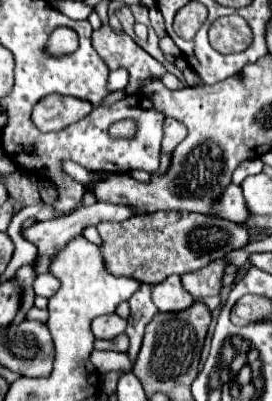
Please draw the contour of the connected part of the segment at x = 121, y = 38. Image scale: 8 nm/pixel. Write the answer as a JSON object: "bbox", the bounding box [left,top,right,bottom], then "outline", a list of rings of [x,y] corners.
{"bbox":[93,25,185,93],"outline":[[[101,25],[101,29],[93,31],[93,47],[103,57],[107,67],[119,69],[125,67],[129,71],[129,85],[127,93],[137,93],[137,87],[147,77],[161,77],[161,81],[170,90],[179,90],[185,87],[180,81],[165,71],[165,67],[153,59],[147,51],[143,51],[127,33],[115,33],[111,25]]]}

